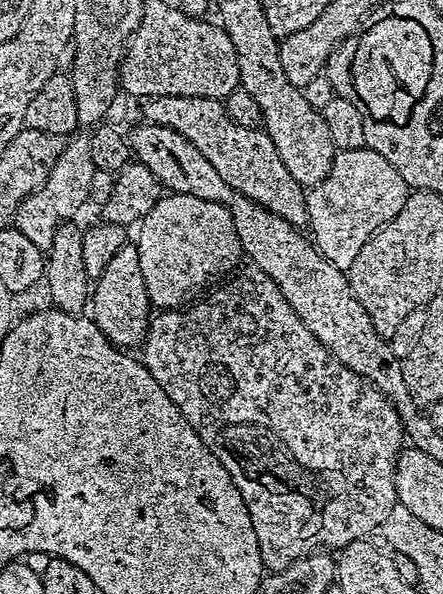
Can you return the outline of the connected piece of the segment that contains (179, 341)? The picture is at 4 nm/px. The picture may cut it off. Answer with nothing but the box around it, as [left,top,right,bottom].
[143,265,406,573]

